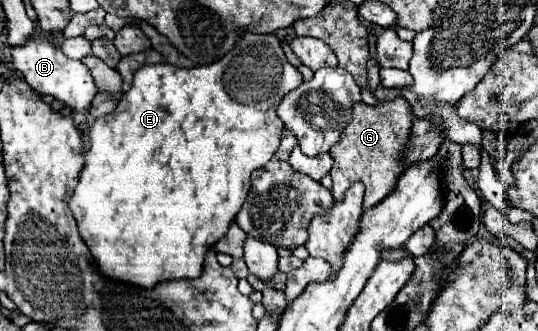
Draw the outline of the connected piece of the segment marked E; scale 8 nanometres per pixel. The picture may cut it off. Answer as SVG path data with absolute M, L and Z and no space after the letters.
M245 32L239 36L239 40L231 52L227 52L221 60L217 60L213 64L205 64L205 66L181 68L181 66L173 66L167 62L141 66L133 76L131 90L127 94L123 94L115 112L101 116L91 126L89 148L83 152L85 164L79 174L79 184L69 200L69 208L77 220L79 234L85 240L85 244L91 248L91 254L93 254L95 262L99 264L101 272L115 280L127 280L129 284L141 284L143 288L153 288L159 280L199 276L199 272L203 268L205 250L209 246L213 246L215 240L219 236L223 236L223 232L227 232L227 224L231 224L231 220L243 206L243 200L247 198L247 192L251 186L251 180L249 180L251 172L255 168L261 168L263 164L267 164L279 146L283 122L275 114L277 104L285 98L285 94L289 94L301 82L303 82L301 72L293 64L287 62L285 52L281 48L281 40L275 34Z

